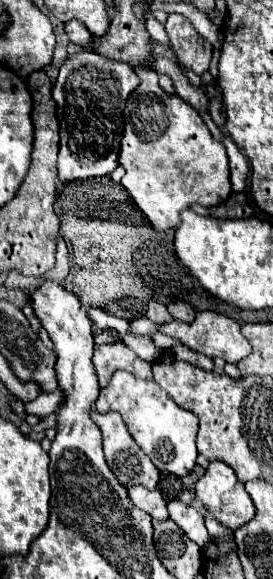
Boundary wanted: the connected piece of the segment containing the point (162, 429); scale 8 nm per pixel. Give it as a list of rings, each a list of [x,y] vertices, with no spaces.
[[[114,372],[110,384],[100,390],[100,396],[94,404],[98,412],[118,412],[134,442],[148,454],[152,464],[160,472],[168,472],[174,476],[186,476],[192,472],[196,464],[196,432],[198,432],[198,418],[180,408],[154,380],[140,380],[130,376],[130,372]]]

